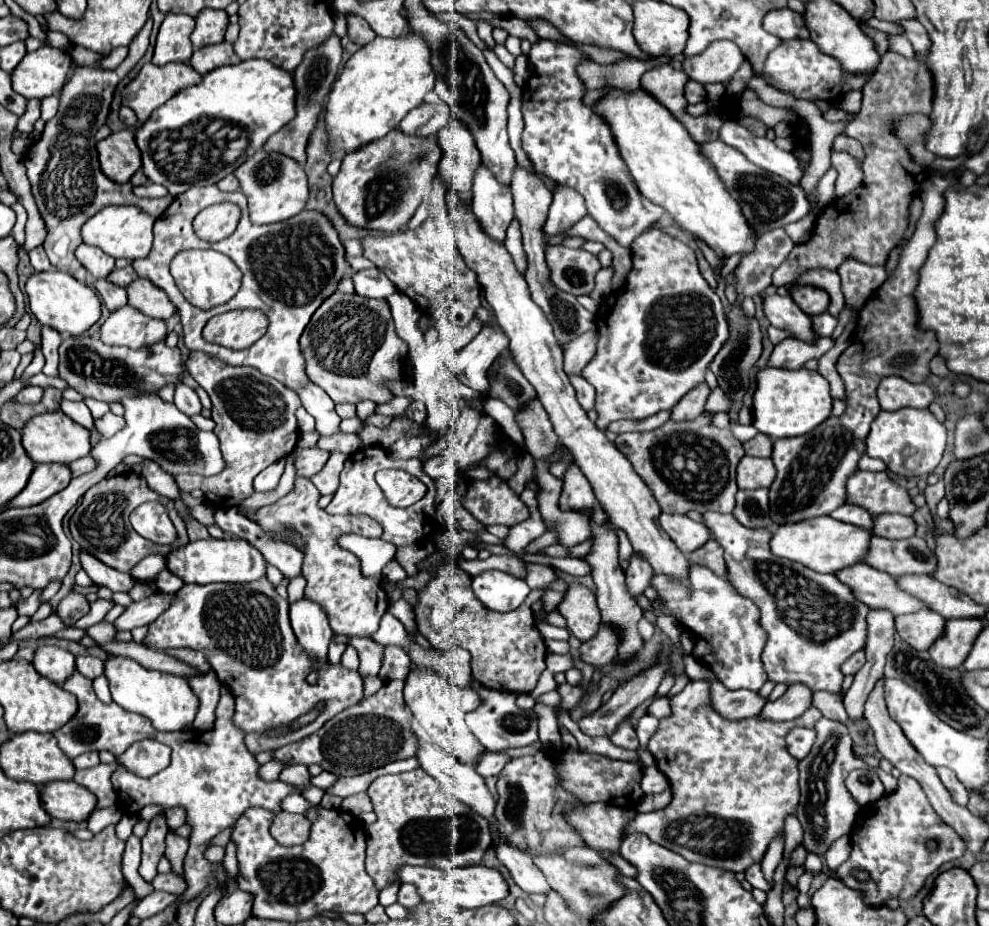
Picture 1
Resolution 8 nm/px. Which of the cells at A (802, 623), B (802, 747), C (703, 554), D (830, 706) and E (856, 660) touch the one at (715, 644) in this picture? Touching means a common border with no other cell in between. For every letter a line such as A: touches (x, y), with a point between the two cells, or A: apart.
A: touches (759, 621)
B: apart
C: touches (709, 569)
D: apart
E: apart

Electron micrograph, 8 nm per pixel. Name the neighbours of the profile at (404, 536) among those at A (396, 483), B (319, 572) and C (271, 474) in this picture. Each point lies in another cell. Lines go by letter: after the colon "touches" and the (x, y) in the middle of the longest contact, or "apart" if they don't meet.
A: touches (384, 493)
B: touches (362, 516)
C: apart

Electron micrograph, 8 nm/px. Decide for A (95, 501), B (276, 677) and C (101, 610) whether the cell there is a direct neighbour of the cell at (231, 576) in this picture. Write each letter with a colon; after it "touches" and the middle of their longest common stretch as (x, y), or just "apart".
A: touches (178, 548)
B: touches (224, 582)
C: apart

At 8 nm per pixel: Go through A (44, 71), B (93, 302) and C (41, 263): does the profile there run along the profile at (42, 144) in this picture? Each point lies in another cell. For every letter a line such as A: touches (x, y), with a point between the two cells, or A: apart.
A: touches (67, 80)
B: touches (70, 274)
C: touches (47, 256)

